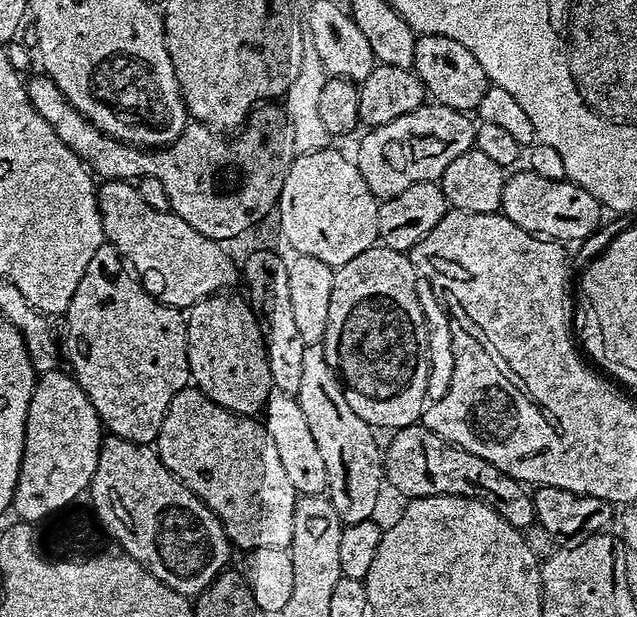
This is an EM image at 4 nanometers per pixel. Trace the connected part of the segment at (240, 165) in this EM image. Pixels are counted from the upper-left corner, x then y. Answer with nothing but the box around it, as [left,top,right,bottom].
[26,74,297,242]

